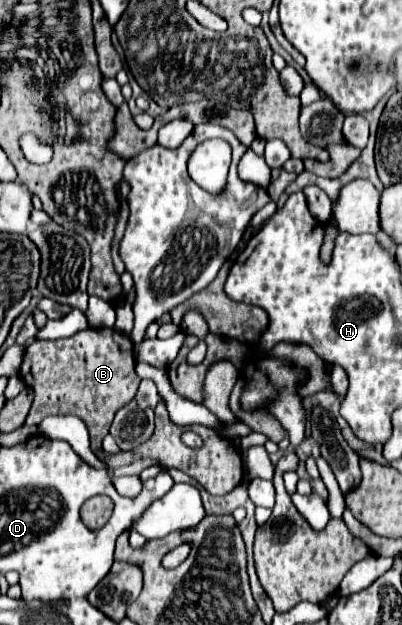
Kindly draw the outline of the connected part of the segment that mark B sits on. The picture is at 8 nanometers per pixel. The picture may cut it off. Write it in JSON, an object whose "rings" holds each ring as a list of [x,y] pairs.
{"rings":[[[89,327],[76,333],[72,344],[65,338],[37,340],[25,350],[19,374],[23,382],[33,390],[33,406],[25,422],[27,426],[39,426],[41,420],[51,414],[73,414],[87,424],[91,434],[91,448],[95,456],[109,468],[119,468],[137,460],[135,452],[105,454],[101,448],[101,440],[109,434],[115,412],[133,400],[133,394],[141,382],[141,378],[135,374],[133,342],[128,335],[106,335],[99,328]]]}

